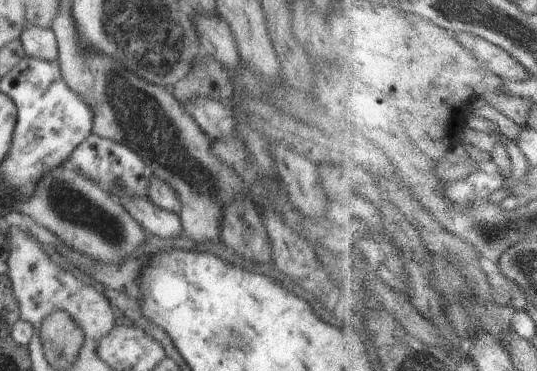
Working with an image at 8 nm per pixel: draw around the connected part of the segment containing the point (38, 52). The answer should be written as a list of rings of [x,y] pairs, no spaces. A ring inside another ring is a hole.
[[[27,24],[19,39],[25,56],[47,60],[47,62],[58,61],[57,39],[50,28]]]

